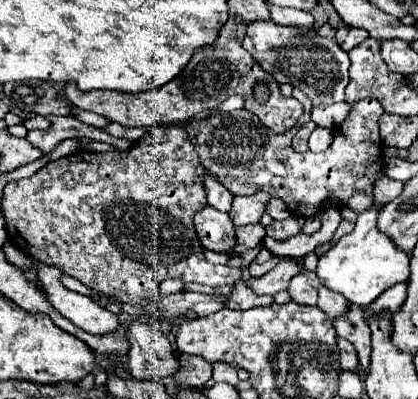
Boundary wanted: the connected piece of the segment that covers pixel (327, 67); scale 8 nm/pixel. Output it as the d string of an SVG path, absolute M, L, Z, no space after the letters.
M258 19L248 25L242 47L254 57L262 69L266 69L276 83L290 83L306 93L314 105L328 105L344 101L344 89L348 85L348 53L334 39L320 37L314 29L302 31L286 25L278 25L272 19Z

